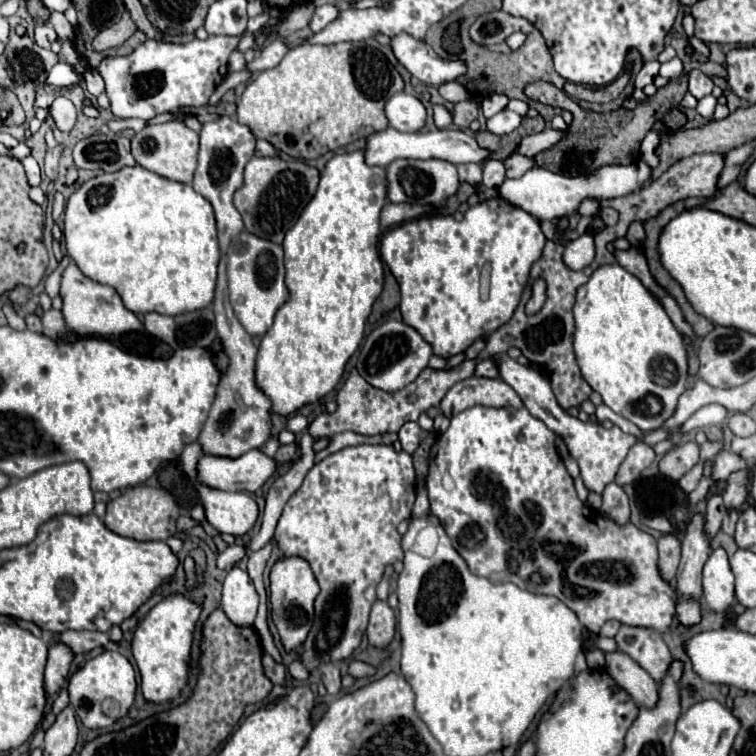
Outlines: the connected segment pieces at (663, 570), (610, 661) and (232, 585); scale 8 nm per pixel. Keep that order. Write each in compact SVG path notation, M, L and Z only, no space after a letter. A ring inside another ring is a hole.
M666 534L658 540L658 552L660 552L660 574L664 580L674 580L678 562L680 562L680 538L676 534Z
M618 650L606 654L606 670L614 682L626 688L642 708L652 708L658 704L658 684L624 652Z
M230 568L222 588L222 610L238 626L252 626L258 610L258 594L246 570Z

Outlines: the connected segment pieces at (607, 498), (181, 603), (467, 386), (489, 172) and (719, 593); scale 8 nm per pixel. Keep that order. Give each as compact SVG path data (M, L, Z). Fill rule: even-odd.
M610 482L604 492L602 492L602 508L600 512L612 520L616 520L618 524L626 524L630 518L630 506L628 506L628 496L622 490L622 486L618 486L616 482Z
M168 594L138 622L132 636L132 654L140 670L140 688L146 702L170 704L182 692L190 672L190 650L200 612L200 604L186 594Z
M470 376L454 384L442 398L440 408L446 418L452 418L458 412L478 404L494 408L502 406L522 408L522 400L502 378L480 378L480 376Z
M488 160L484 164L484 180L482 184L486 188L498 188L506 180L506 170L500 160Z
M724 548L712 550L702 570L702 590L708 606L716 612L726 612L734 602L734 574Z

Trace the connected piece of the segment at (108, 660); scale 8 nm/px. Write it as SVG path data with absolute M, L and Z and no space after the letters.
M104 650L102 654L86 660L68 680L70 706L86 728L106 728L116 720L124 718L134 702L136 694L136 674L132 664L116 650Z

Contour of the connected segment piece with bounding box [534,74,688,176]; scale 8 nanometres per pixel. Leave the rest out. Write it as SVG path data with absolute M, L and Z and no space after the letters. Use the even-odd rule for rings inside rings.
M682 74L678 80L670 80L666 86L658 88L658 92L654 96L650 96L644 102L638 102L638 106L634 110L624 110L618 108L612 114L596 114L590 110L580 108L578 104L574 104L562 90L556 90L556 94L550 94L550 98L540 98L540 102L544 104L552 104L552 106L560 106L566 108L574 114L574 122L572 126L566 130L566 136L556 142L552 148L536 154L536 164L558 172L558 174L568 174L568 176L576 176L576 174L586 174L594 168L598 168L600 164L610 164L620 160L622 164L632 164L640 158L640 142L646 136L646 132L654 126L656 120L666 122L668 130L678 130L684 126L686 116L682 112L678 112L676 108L680 106L682 96L688 92L688 74ZM618 138L622 138L622 146L618 146ZM618 154L618 156L616 156Z

